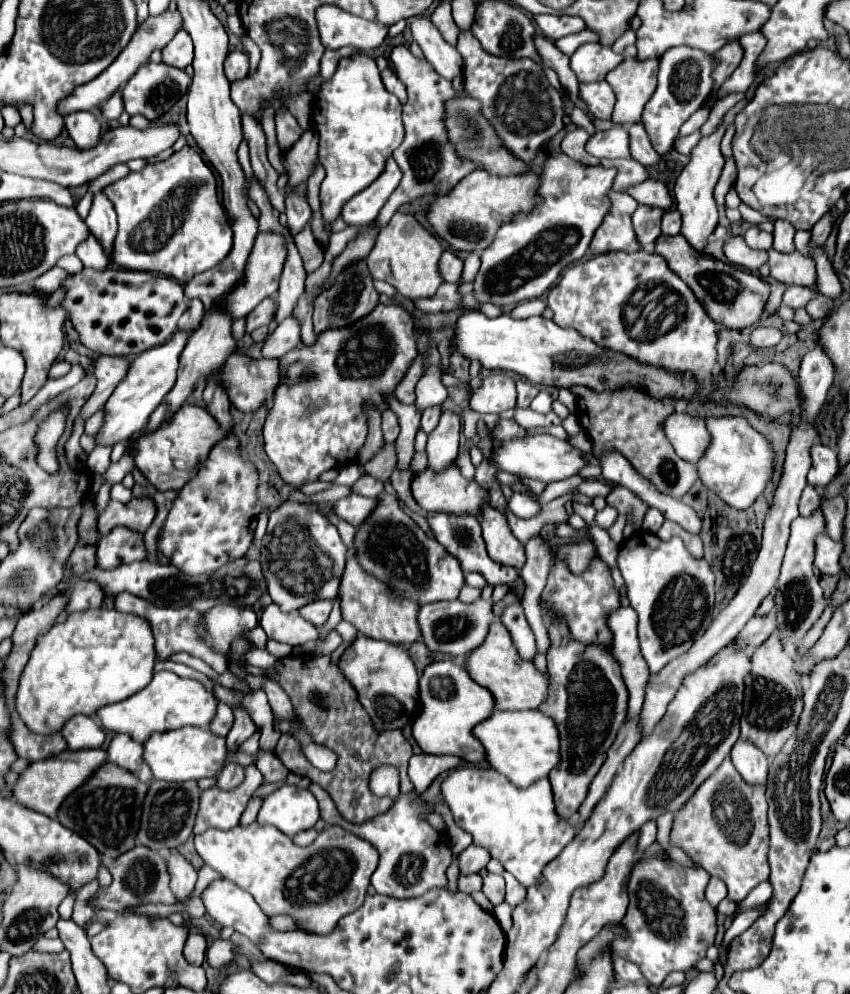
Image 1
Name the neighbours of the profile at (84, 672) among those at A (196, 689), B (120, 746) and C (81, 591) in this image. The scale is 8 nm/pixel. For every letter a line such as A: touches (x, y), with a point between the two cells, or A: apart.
A: touches (127, 697)
B: apart
C: touches (81, 610)

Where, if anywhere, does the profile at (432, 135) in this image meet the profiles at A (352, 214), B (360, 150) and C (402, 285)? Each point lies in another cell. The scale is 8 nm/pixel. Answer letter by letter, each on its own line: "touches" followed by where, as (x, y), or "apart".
A: touches (395, 189)
B: touches (403, 128)
C: touches (391, 217)

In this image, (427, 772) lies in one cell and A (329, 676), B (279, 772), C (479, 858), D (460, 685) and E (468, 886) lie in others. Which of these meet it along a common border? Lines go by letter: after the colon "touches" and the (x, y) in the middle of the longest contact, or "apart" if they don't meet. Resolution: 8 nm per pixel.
A: touches (407, 773)
B: apart
C: apart
D: touches (443, 754)
E: apart

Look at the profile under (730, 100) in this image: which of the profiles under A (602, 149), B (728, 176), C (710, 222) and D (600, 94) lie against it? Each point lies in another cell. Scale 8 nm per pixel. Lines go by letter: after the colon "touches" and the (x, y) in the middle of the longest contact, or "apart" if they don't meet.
A: apart
B: apart
C: touches (723, 118)
D: apart

